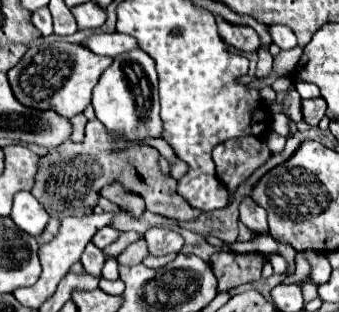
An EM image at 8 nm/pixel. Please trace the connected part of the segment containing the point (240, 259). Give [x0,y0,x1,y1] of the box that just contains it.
[211,252,265,292]

